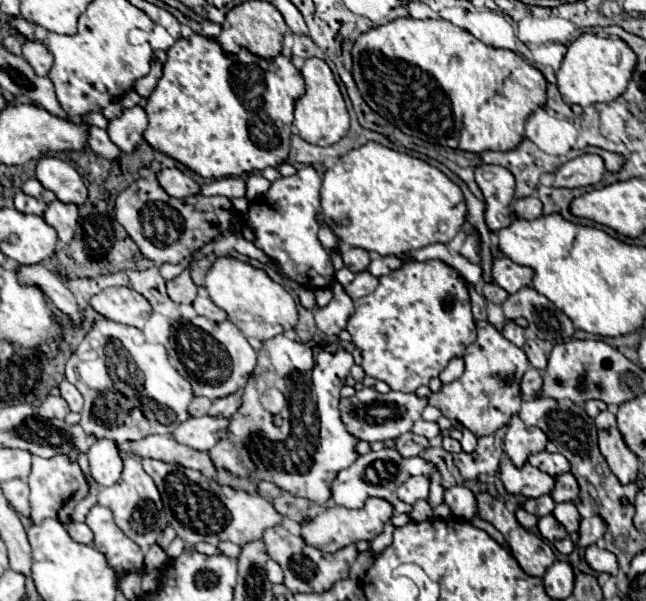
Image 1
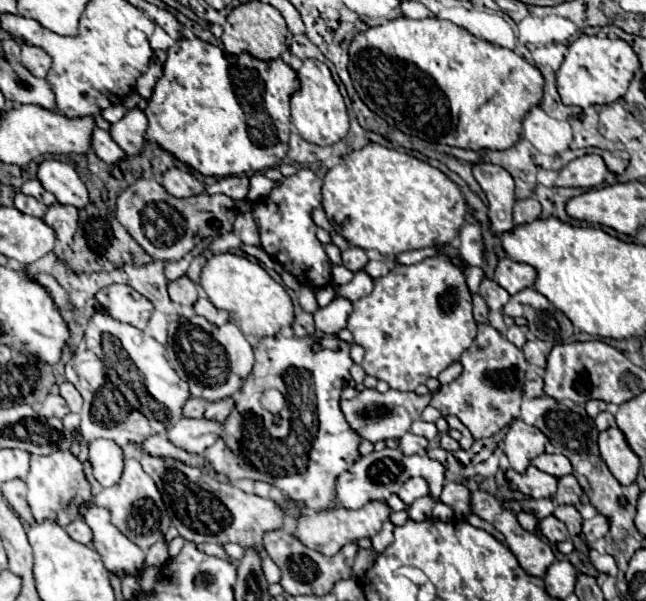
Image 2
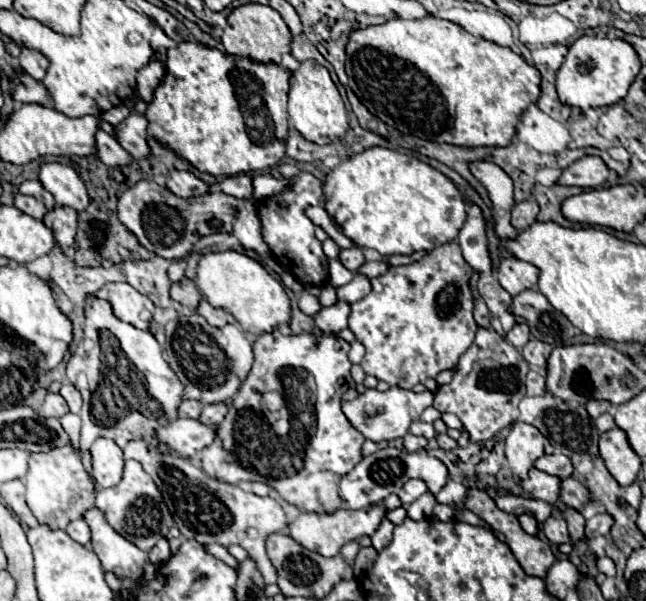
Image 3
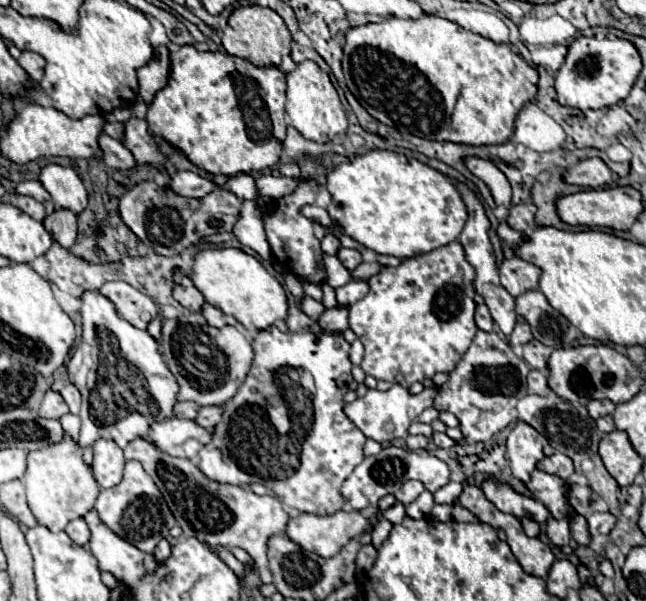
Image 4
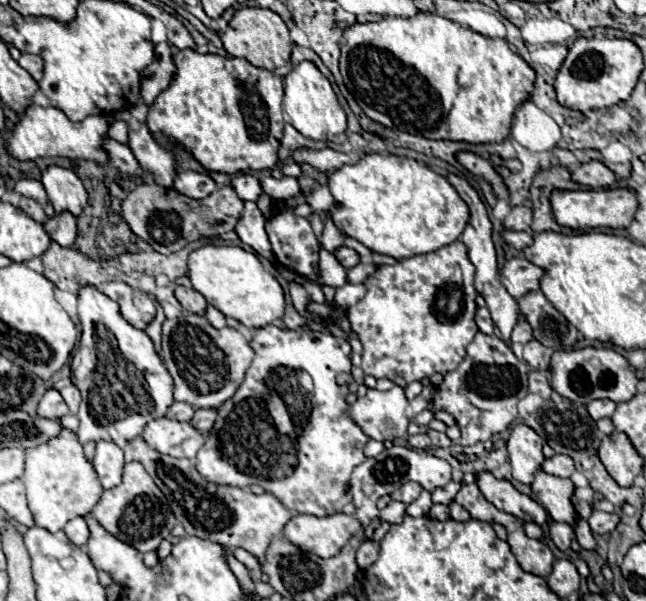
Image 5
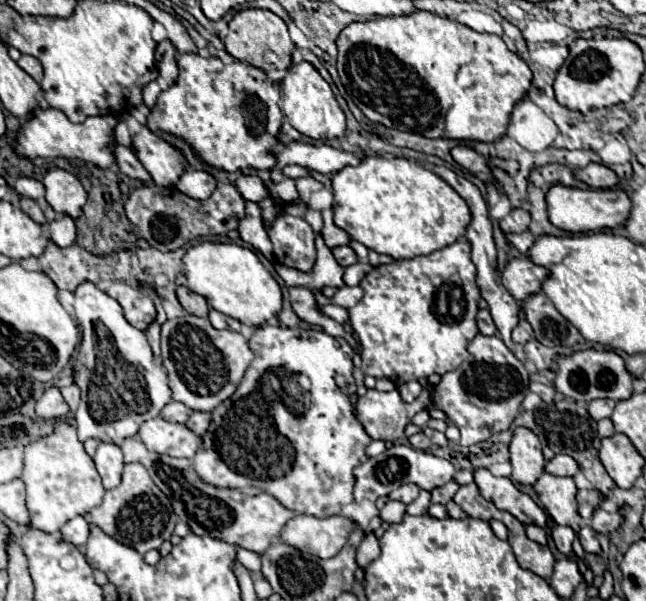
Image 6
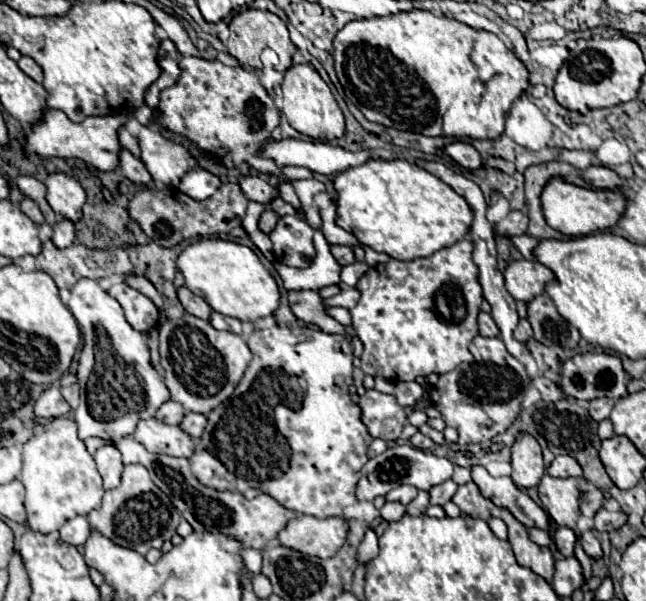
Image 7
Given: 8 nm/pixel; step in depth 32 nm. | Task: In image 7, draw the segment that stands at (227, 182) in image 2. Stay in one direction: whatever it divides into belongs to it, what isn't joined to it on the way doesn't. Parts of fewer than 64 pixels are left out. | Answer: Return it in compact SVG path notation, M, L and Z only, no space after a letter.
M242 176L238 184L244 196L248 196L248 200L254 200L254 202L268 202L278 196L276 188L258 176Z

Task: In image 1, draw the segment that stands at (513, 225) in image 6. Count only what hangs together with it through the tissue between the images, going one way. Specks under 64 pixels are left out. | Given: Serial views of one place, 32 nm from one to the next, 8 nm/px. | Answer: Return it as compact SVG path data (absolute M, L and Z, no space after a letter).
M526 196L526 198L518 198L514 202L514 210L520 218L526 218L526 220L534 220L542 214L542 204L538 198L534 196Z

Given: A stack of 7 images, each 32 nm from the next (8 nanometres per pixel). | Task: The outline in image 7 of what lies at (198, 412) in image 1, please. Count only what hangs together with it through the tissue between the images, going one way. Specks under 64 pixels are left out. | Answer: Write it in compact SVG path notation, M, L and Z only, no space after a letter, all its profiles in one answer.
M174 400L162 404L160 410L158 410L158 414L156 414L156 418L162 420L162 422L166 422L166 424L180 424L184 420L184 416L186 416L184 406L176 404Z

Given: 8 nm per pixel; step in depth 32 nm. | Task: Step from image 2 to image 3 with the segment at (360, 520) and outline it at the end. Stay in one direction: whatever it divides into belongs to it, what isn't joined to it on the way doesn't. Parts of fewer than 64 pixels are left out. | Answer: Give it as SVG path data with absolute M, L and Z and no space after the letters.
M370 504L368 508L362 510L344 510L338 508L332 514L308 514L302 512L290 526L290 536L300 542L304 548L314 550L322 556L336 556L336 552L340 552L340 548L352 540L358 540L362 536L372 536L378 528L380 522L386 518L386 508L382 504Z

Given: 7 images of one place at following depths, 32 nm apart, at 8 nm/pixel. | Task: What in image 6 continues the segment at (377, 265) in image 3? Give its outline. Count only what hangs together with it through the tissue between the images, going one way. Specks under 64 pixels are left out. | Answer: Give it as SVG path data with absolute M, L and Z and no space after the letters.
M354 264L354 266L348 266L346 270L344 270L344 282L348 284L348 286L356 286L356 284L360 284L360 280L368 274L368 272L372 272L372 264Z

